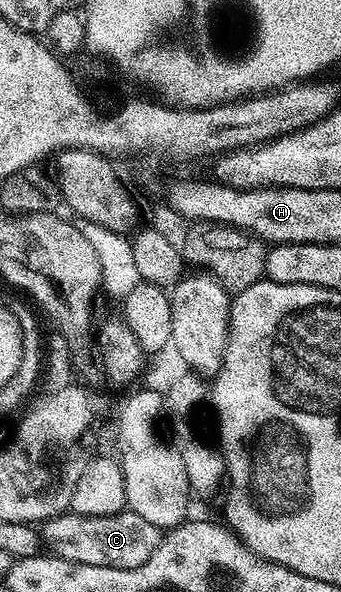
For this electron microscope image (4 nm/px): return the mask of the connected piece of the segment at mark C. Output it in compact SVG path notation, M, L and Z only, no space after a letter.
M130 510L112 516L54 516L46 521L42 528L42 539L51 543L50 551L54 555L60 556L62 560L85 566L136 568L153 558L153 550L157 550L161 539L161 529L153 526L153 522L145 522L141 514Z

